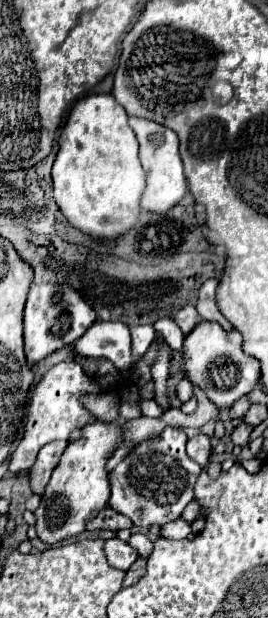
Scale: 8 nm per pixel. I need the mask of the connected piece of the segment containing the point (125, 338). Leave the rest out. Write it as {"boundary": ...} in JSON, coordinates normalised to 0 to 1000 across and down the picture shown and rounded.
{"boundary":[[[358,519],[291,552],[269,558],[276,574],[299,578],[388,578],[425,587],[440,600],[493,594],[526,581],[493,574],[493,549],[478,526],[448,519]]]}

